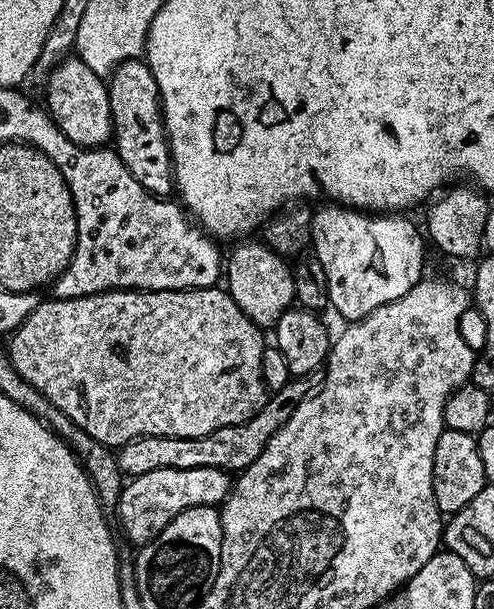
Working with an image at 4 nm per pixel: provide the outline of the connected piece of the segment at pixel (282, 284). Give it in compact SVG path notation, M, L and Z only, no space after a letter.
M243 240L225 262L225 289L231 299L260 328L274 327L295 302L295 275L288 259L273 252L262 241Z

